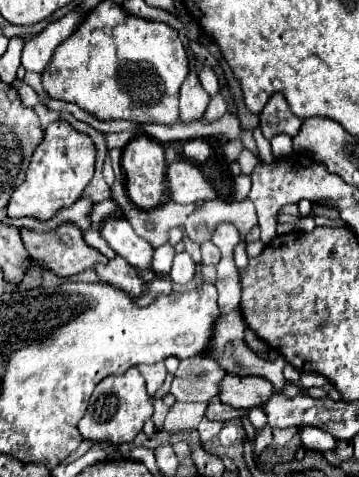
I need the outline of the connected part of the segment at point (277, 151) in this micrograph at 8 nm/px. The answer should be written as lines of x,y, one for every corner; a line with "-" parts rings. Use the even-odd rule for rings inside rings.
277,134
273,140
271,140
271,146
273,146
273,154
275,158
285,158
291,154
291,138
287,134

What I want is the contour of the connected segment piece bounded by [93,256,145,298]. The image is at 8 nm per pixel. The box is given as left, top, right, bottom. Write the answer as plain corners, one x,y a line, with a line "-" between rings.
121,256
109,260
107,264
95,264
93,270
97,272
97,276
103,282
127,292
133,298
139,296
145,288
145,282
137,276
137,270
127,260
123,260

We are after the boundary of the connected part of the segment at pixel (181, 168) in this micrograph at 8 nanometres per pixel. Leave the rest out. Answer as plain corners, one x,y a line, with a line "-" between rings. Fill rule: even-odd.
177,160
167,166
169,198
179,204
193,204
217,198
215,190
203,178
201,170
191,160

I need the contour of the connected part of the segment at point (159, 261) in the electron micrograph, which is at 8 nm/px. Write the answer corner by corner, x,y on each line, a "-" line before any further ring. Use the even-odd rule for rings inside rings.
163,244
159,248
155,248
153,256
151,256
151,268
157,272
157,274
163,274
167,276
169,270
171,270
171,262
173,262
173,246
171,244

